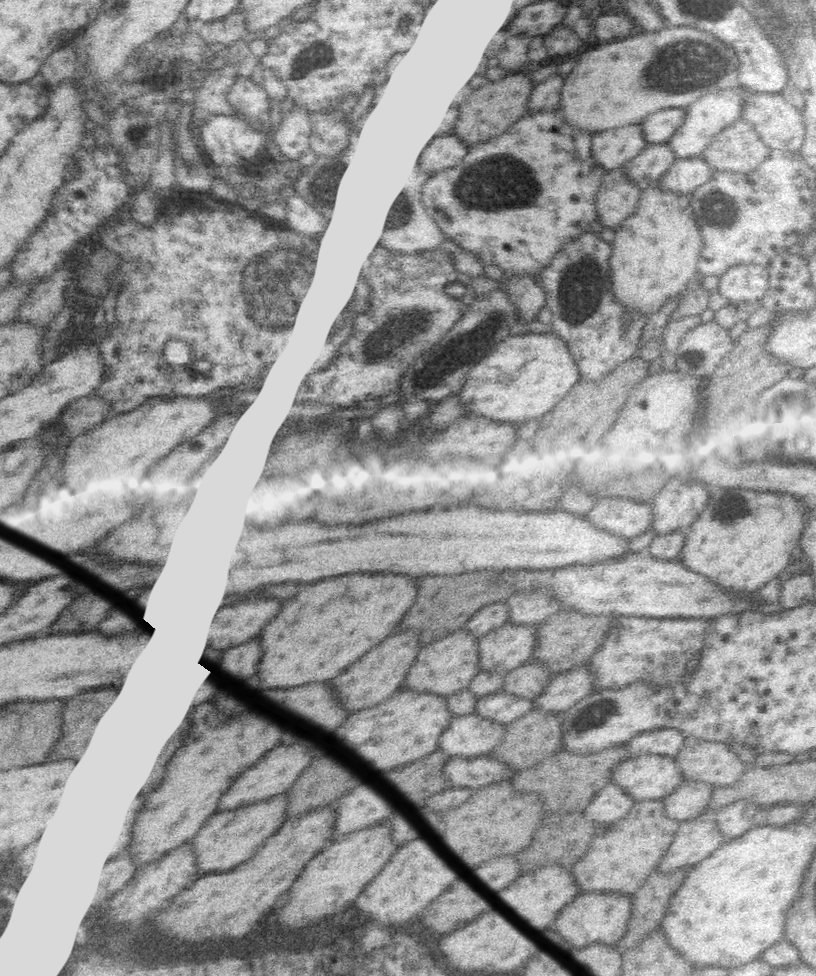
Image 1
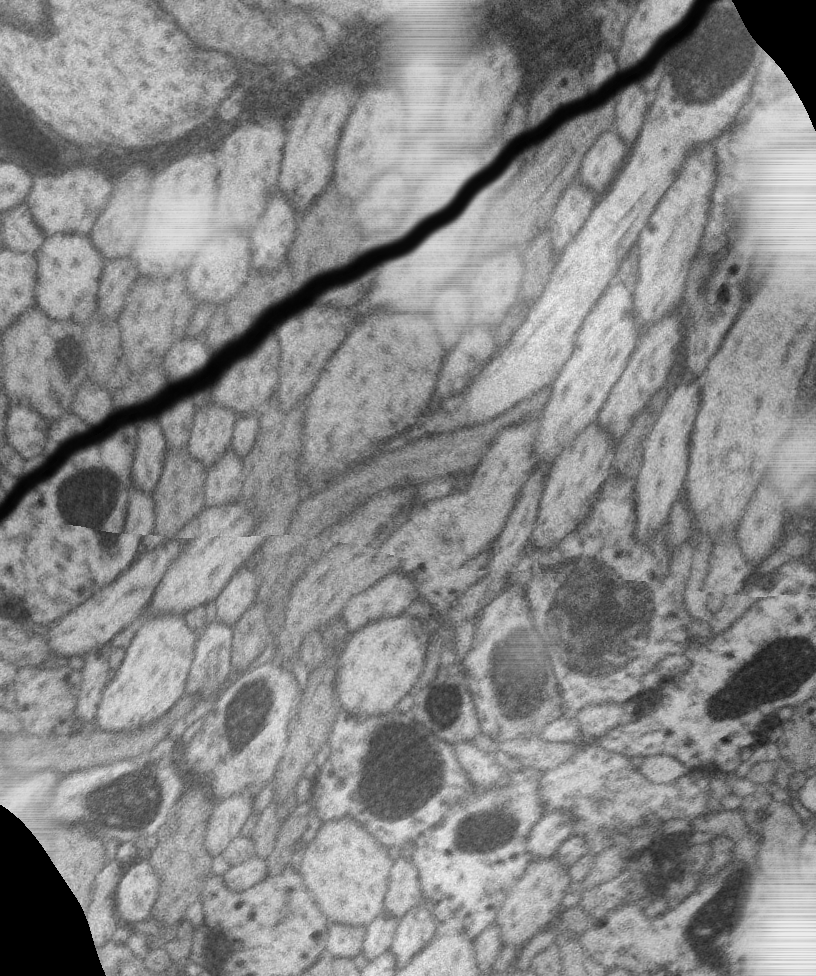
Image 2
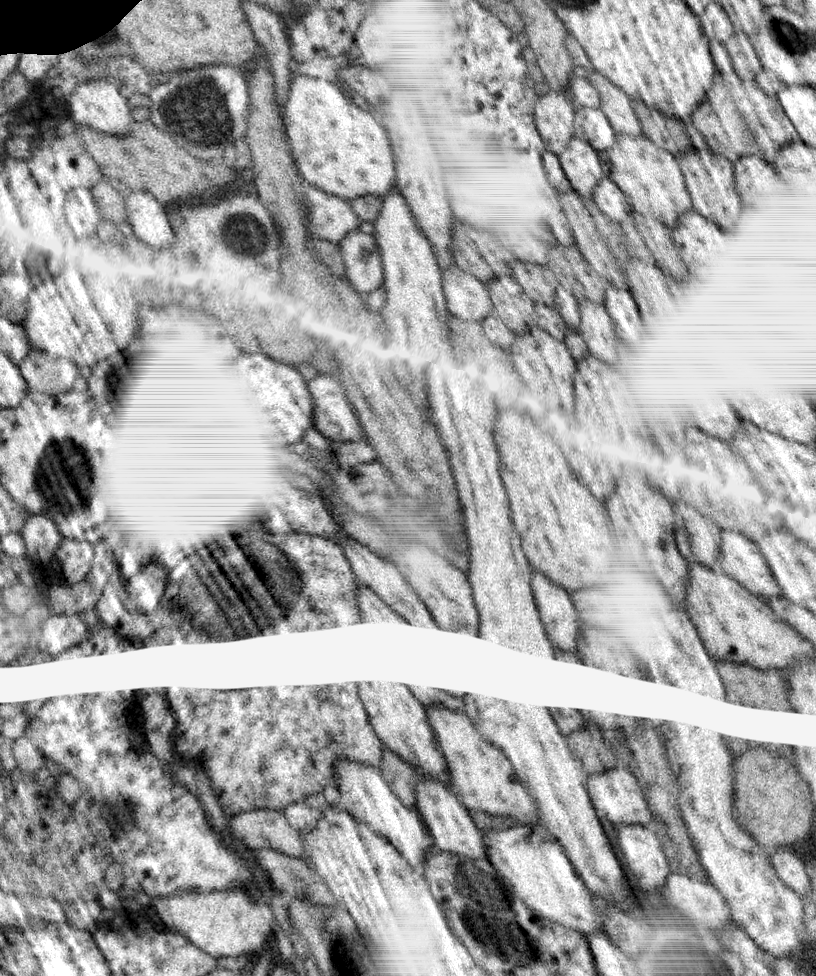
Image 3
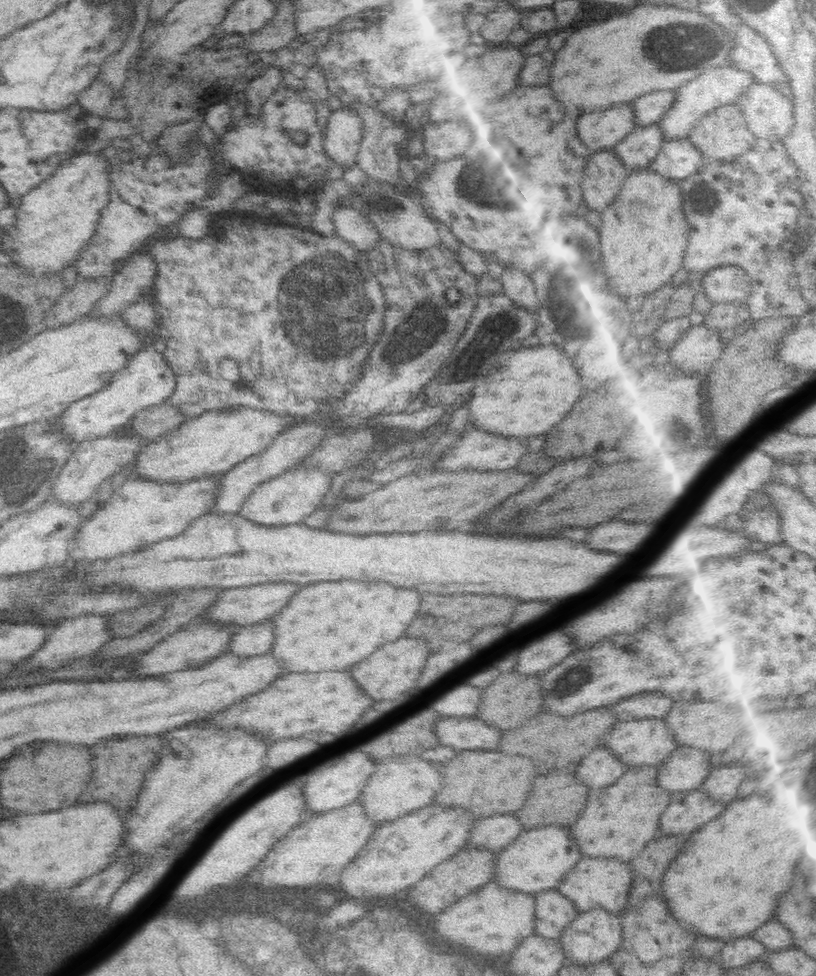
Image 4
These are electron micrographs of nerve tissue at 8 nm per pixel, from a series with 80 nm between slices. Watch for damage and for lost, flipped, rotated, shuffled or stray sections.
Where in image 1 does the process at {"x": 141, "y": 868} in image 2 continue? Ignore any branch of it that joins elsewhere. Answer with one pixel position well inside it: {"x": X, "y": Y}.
{"x": 807, "y": 339}

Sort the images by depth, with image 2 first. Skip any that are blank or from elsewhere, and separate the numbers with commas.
2, 3, 4, 1

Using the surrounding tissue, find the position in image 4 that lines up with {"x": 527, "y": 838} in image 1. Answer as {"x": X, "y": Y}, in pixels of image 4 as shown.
{"x": 515, "y": 804}

